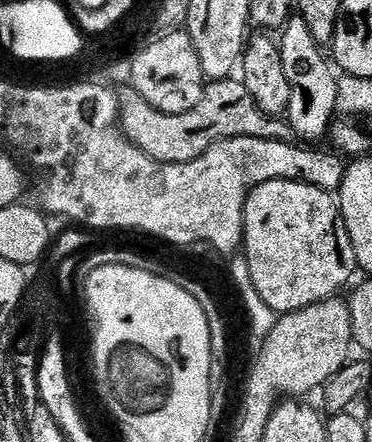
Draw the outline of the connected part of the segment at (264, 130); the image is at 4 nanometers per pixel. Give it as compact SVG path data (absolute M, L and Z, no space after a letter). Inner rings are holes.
M225 79L205 84L204 93L198 99L198 103L194 103L194 107L190 107L190 111L182 111L182 115L166 115L162 111L150 107L150 103L146 103L146 99L142 99L137 93L125 91L123 94L121 92L118 97L118 124L125 140L129 141L138 151L142 151L148 157L167 165L192 161L198 155L205 153L214 143L226 139L245 137L246 139L288 141L290 137L287 120L277 119L269 116L268 113L263 113L254 103L254 99L250 99L244 85L241 85L236 79Z

